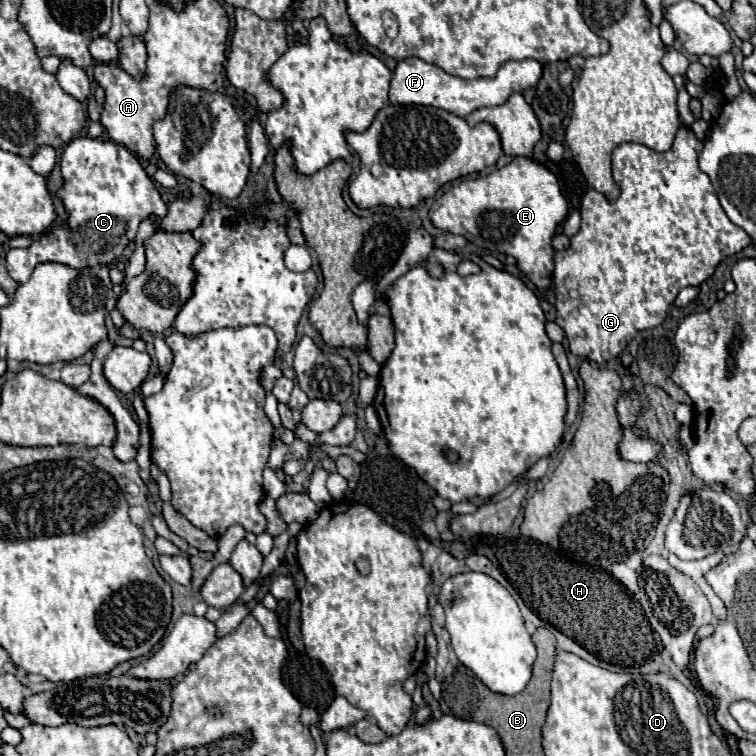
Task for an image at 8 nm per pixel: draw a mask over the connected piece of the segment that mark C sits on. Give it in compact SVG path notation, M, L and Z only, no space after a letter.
M71 140L61 156L61 174L65 184L59 190L59 196L69 212L69 222L53 228L51 234L35 238L29 248L11 248L7 252L5 262L9 276L19 284L27 282L33 268L41 262L61 262L71 268L111 264L135 238L143 218L149 214L163 218L167 214L165 202L161 200L153 180L141 168L137 156L111 140Z

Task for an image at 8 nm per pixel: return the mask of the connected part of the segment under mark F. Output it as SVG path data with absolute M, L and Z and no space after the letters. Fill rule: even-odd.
M405 58L397 64L393 72L389 100L391 104L423 104L423 106L443 108L455 116L469 116L477 108L503 104L513 92L525 92L537 86L541 74L543 74L543 66L533 58L503 62L493 78L475 78L475 80L451 76L439 66L429 64L421 58Z

